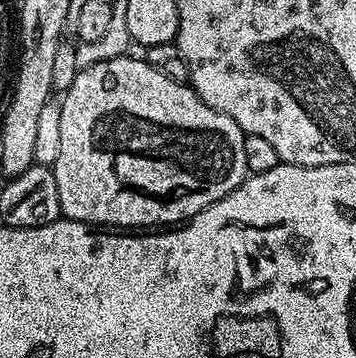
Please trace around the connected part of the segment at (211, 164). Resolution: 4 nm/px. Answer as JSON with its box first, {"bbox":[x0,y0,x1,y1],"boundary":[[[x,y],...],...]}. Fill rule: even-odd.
{"bbox":[53,57,248,228],"boundary":[[[131,57],[114,58],[82,67],[73,84],[62,95],[63,107],[59,110],[59,151],[55,154],[55,162],[53,161],[57,192],[61,195],[62,217],[72,218],[74,222],[94,224],[99,228],[167,228],[197,216],[202,210],[236,190],[244,178],[248,177],[244,132],[229,116],[217,112],[200,100],[190,85],[175,82],[160,67],[149,65],[142,57]]]}

